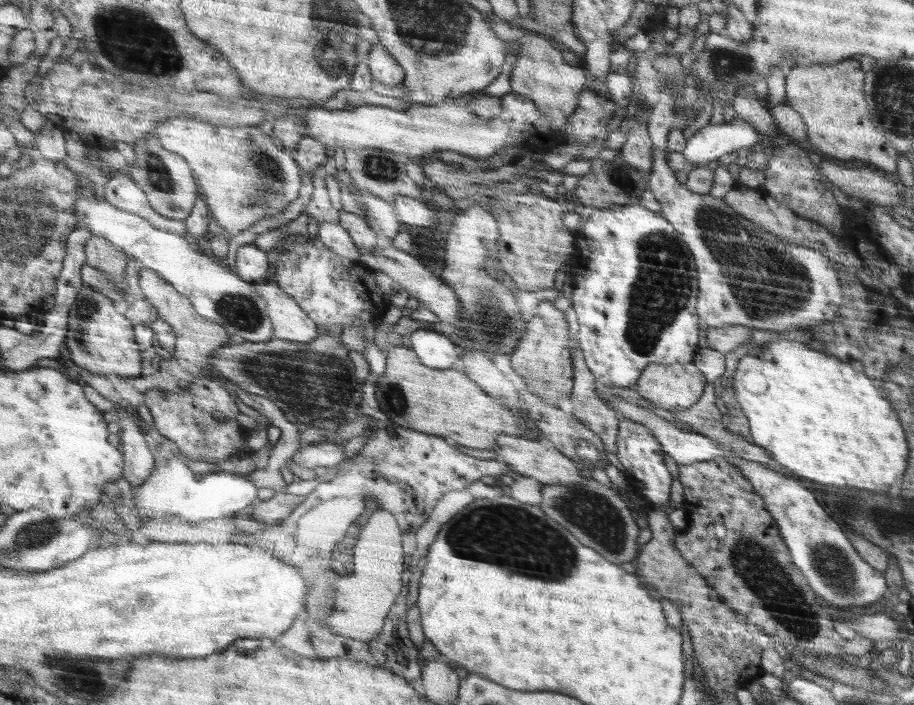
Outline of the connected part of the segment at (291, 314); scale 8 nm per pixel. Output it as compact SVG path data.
M252 282L252 290L266 300L273 339L306 343L319 336L316 324L274 282Z

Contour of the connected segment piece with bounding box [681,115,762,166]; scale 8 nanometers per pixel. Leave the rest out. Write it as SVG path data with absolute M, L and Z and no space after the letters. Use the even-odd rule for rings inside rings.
M736 115L732 122L706 125L691 136L681 152L690 164L706 166L711 160L738 152L759 142L760 134L751 122Z

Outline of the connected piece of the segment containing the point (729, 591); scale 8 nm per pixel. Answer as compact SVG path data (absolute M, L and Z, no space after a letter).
M719 456L718 458L713 458L712 460L695 462L694 464L678 464L679 467L679 480L684 489L684 502L687 504L688 515L687 515L687 528L682 528L681 530L677 529L675 534L675 547L678 549L678 552L684 557L686 563L689 566L694 567L711 586L716 586L714 588L717 592L720 592L720 596L722 596L722 600L727 603L728 606L737 610L745 616L745 619L748 620L749 624L753 631L757 631L759 635L761 635L761 640L765 642L767 639L769 641L776 640L779 644L783 646L791 646L791 648L805 648L805 650L811 650L813 654L817 654L818 656L825 656L825 654L832 654L836 656L848 656L852 659L857 659L860 656L864 656L864 654L872 654L876 656L877 651L875 649L875 642L860 636L854 637L854 639L846 640L839 633L834 630L834 622L835 616L832 614L836 614L836 610L828 610L828 606L824 606L824 600L818 596L818 594L814 594L812 590L810 590L810 583L806 582L806 578L804 575L792 564L792 558L790 556L788 548L786 548L786 544L782 540L780 536L780 531L778 530L778 525L775 523L775 517L768 511L768 506L766 505L766 501L762 495L756 493L754 486L751 485L750 479L743 474L742 470L739 470L739 467L735 465L735 463L728 462L726 458L722 458Z

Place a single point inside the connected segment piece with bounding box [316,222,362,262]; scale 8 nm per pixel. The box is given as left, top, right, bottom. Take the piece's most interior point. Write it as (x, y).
(334, 236)

